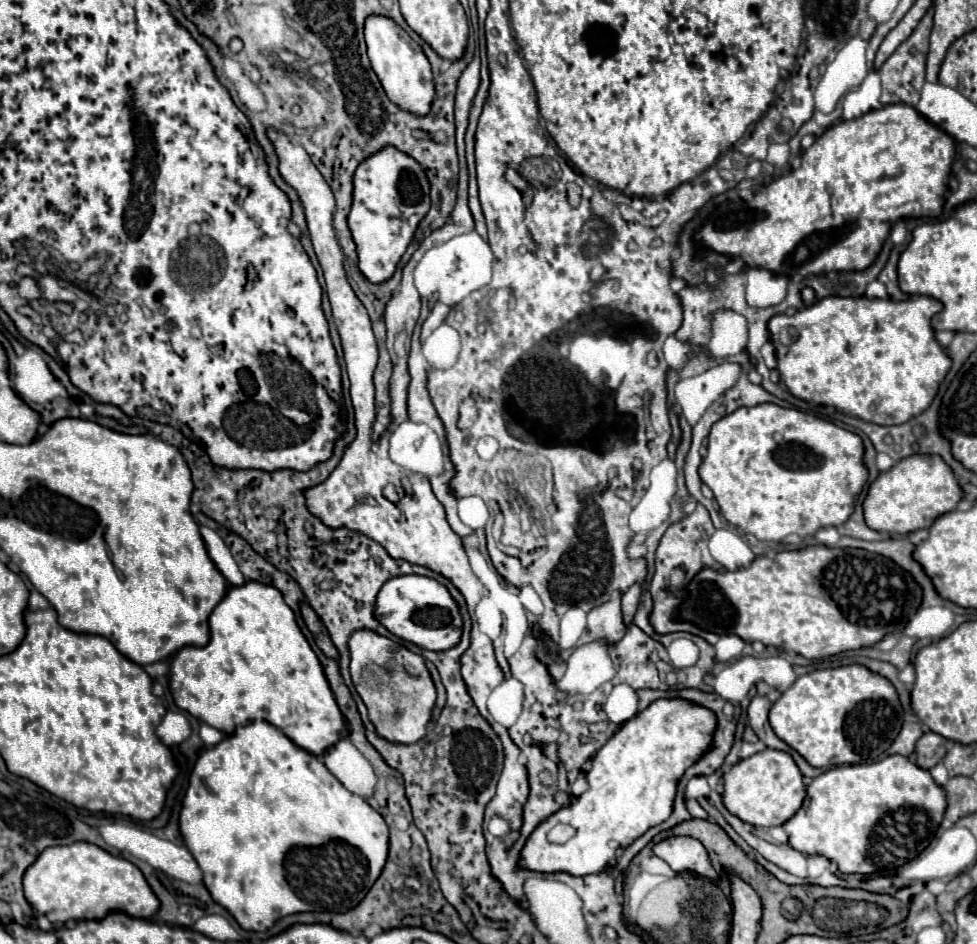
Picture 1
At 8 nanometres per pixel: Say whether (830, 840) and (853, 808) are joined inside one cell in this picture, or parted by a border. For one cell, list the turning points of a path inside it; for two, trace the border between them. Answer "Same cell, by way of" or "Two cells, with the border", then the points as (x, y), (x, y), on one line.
Same cell, by way of (833, 817)

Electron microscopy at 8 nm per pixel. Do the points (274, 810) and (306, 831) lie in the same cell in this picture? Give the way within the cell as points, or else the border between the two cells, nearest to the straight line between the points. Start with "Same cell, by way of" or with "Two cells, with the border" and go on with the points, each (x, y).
Same cell, by way of (289, 832)

